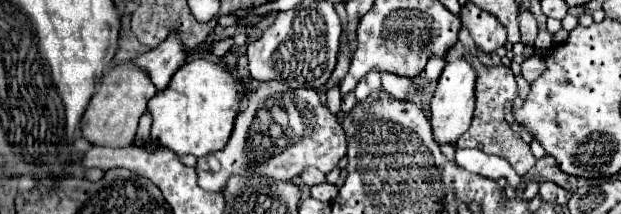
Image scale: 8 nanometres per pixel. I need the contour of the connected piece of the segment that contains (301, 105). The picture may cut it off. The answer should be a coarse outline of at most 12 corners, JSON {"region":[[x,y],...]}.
{"region":[[266,81],[248,93],[226,149],[198,185],[230,175],[290,181],[346,155],[314,89]]}

